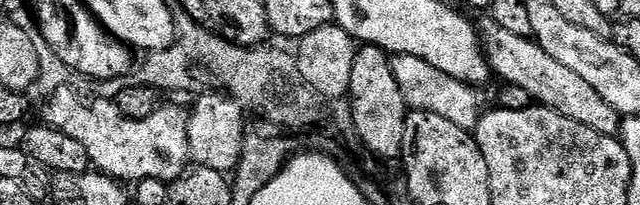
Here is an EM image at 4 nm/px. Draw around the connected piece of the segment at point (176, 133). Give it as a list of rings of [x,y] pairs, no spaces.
[[[57,90],[55,93],[51,93],[46,103],[47,105],[42,109],[41,120],[51,129],[64,131],[64,135],[69,135],[71,139],[76,139],[76,143],[81,143],[84,146],[84,151],[88,151],[91,166],[97,172],[123,183],[129,183],[129,181],[137,183],[142,180],[160,180],[165,183],[173,183],[178,178],[186,176],[188,172],[186,164],[191,164],[192,154],[188,139],[190,119],[185,108],[182,110],[178,105],[163,104],[148,119],[131,121],[129,117],[123,115],[122,108],[108,98],[94,97],[78,101],[71,92]]]

